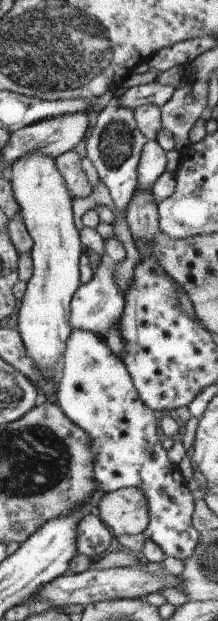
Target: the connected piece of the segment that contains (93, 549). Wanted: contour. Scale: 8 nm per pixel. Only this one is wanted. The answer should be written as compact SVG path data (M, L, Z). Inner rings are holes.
M86 514L78 523L76 531L76 550L86 557L96 557L105 553L112 541L110 531L99 521L98 517Z

